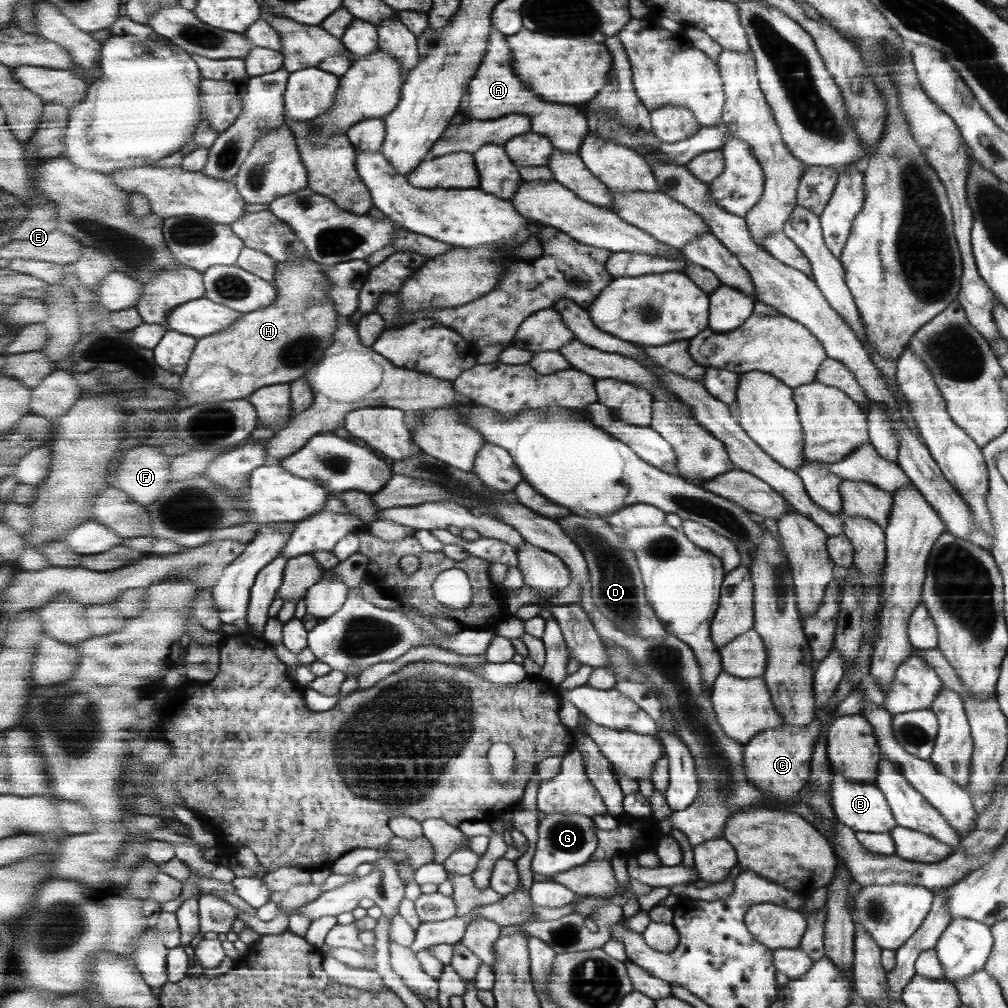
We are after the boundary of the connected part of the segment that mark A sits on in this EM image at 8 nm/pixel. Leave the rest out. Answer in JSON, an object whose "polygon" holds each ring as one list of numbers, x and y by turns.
{"polygon":[[491,27,487,54,472,78,466,95,463,109,466,118,488,120,514,113,523,114,530,117,532,132,546,135,554,149,570,154,578,153,582,141,589,133,587,116,575,105,547,101,532,94,515,73,513,56,506,37,496,27]]}

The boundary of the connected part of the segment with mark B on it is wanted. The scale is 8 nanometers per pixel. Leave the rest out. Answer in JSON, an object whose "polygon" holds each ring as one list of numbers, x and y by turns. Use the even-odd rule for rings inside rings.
{"polygon":[[830,772,831,798,830,806,835,818,846,826,852,827,855,832,889,832,897,827,895,816,887,797,879,787,871,782,856,782]]}

